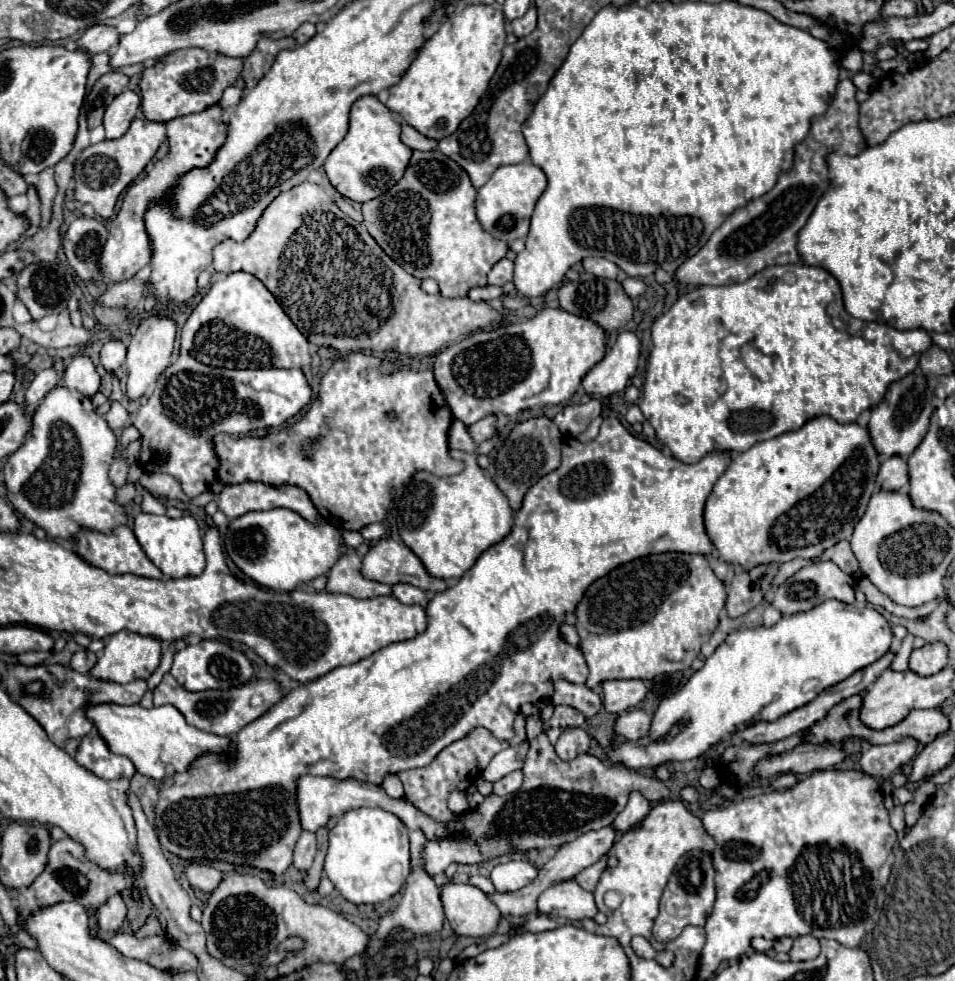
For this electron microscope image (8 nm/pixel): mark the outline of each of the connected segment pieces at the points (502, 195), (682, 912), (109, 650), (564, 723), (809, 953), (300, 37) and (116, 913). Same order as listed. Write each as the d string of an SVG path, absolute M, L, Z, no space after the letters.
M525 160L521 164L509 164L509 166L499 166L491 180L477 190L477 218L481 226L495 238L513 242L515 238L525 238L529 234L529 222L531 214L535 210L535 204L539 196L547 188L547 176L545 172L535 166L533 162Z
M689 852L685 856L681 856L681 860L677 862L665 892L661 896L661 904L659 904L659 916L655 920L655 940L657 942L669 942L673 938L677 938L685 926L695 924L695 926L703 926L709 912L713 910L715 904L715 884L713 884L713 864L711 864L711 856L703 854L703 852Z
M121 630L113 636L109 636L105 650L101 654L101 658L97 660L97 664L93 666L91 674L95 678L101 680L111 680L111 682L119 682L119 684L127 684L131 680L147 680L159 666L161 662L161 640L153 638L153 636L143 636L131 630Z
M555 706L551 720L543 722L543 730L551 728L551 726L571 728L571 726L583 726L583 724L585 724L585 716L579 710L575 710L571 706Z
M799 936L789 952L791 960L793 962L799 962L799 960L813 960L819 956L819 940L815 936Z
M311 22L301 24L301 26L299 26L299 30L297 30L297 44L305 44L305 42L315 34L315 32L317 32L315 24L311 24Z
M121 894L111 896L107 900L107 904L103 904L99 908L99 914L97 914L101 930L107 930L107 932L117 930L123 924L125 916L127 916L127 904L125 904L125 900L123 900Z

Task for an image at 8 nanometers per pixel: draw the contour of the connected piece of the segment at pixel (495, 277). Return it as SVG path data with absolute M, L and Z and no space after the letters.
M509 258L499 260L489 272L489 284L493 286L503 286L511 282L511 278L513 278L513 262Z

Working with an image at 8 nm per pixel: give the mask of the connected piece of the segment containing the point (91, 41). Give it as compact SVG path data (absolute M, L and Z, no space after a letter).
M95 24L91 28L87 28L85 36L79 40L79 46L89 52L109 52L117 46L117 40L121 38L121 34L117 32L115 26L107 26L107 24Z

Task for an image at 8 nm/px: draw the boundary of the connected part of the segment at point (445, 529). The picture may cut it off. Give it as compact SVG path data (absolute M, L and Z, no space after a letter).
M451 450L451 456L463 460L465 470L447 478L417 472L407 484L397 512L401 540L421 558L431 576L445 580L463 576L481 552L503 540L513 526L513 510L505 494L479 468L477 454Z

